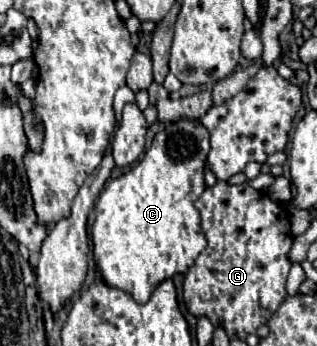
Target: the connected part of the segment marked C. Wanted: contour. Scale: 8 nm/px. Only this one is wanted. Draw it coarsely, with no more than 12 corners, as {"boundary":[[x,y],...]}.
{"boundary":[[167,124],[95,204],[93,260],[145,304],[207,246],[209,132]]}

